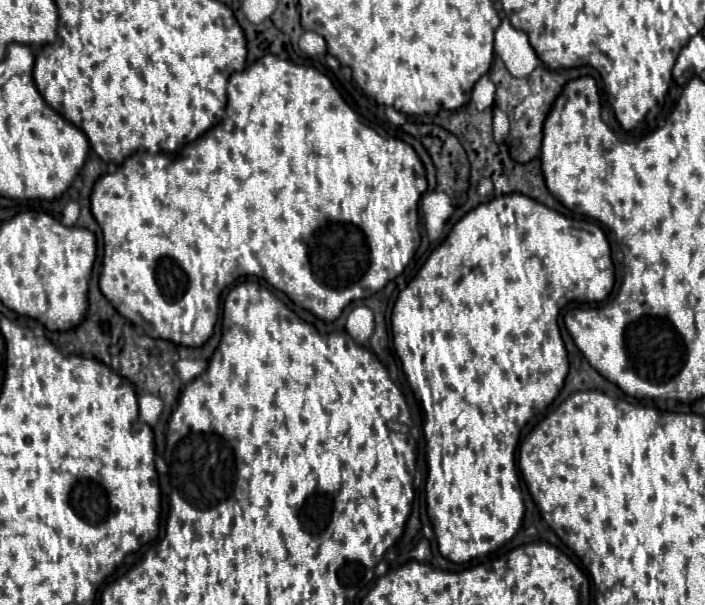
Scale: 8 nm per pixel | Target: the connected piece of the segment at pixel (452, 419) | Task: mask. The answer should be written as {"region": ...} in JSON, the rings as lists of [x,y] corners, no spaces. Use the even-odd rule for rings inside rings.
{"region":[[[503,195],[495,197],[489,203],[483,203],[469,211],[447,235],[447,239],[429,255],[423,269],[415,275],[415,279],[403,289],[395,301],[393,315],[391,315],[391,329],[393,329],[393,345],[401,359],[403,373],[411,385],[413,395],[417,397],[419,411],[425,411],[428,416],[424,421],[423,432],[426,439],[427,465],[427,513],[435,529],[435,537],[439,543],[439,551],[445,559],[453,563],[469,563],[477,557],[485,557],[499,547],[503,547],[507,541],[511,541],[517,531],[523,527],[523,497],[519,487],[519,475],[517,475],[515,449],[519,445],[521,429],[533,419],[535,413],[541,413],[545,407],[549,407],[559,391],[563,389],[565,377],[569,373],[569,359],[567,351],[557,327],[559,311],[571,303],[599,303],[607,299],[615,285],[615,271],[611,261],[611,249],[607,243],[605,233],[597,223],[591,221],[575,221],[569,219],[543,203],[525,197],[525,195]]]}

